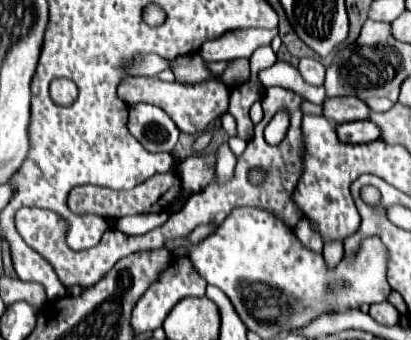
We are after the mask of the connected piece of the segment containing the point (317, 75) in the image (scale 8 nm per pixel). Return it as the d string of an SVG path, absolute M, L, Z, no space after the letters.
M303 57L299 61L299 71L301 71L303 79L311 85L323 85L323 81L325 81L325 67L317 59Z

